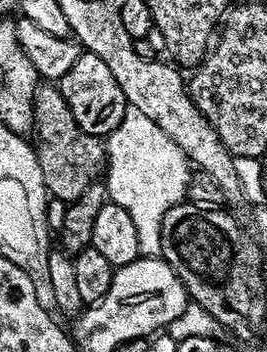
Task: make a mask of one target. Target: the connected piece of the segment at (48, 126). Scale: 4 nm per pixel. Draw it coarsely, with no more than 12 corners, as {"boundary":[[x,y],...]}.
{"boundary":[[60,87],[35,94],[48,195],[75,201],[107,148],[75,122]]}

